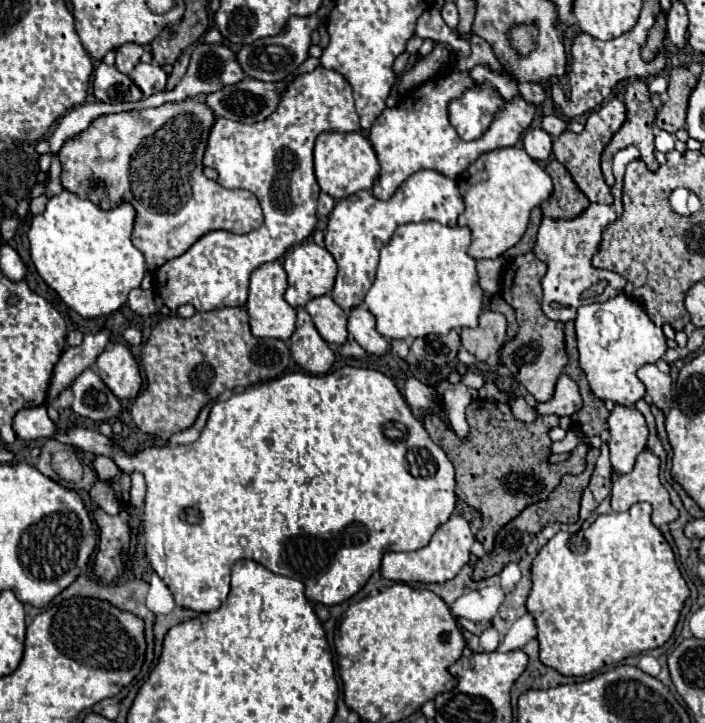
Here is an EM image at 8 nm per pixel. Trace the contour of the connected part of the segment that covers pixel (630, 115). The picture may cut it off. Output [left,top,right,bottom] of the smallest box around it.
[602,80,660,186]

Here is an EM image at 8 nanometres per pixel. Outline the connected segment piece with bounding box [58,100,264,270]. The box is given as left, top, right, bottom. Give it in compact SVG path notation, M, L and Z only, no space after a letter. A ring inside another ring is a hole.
M184 100L184 104L162 104L158 108L146 108L146 110L128 110L128 112L120 112L120 114L104 114L104 116L98 116L96 120L92 120L92 124L88 126L88 130L68 138L60 152L58 152L58 158L60 158L60 164L62 164L62 174L60 174L60 180L62 180L62 188L68 190L68 192L74 192L76 196L80 198L88 198L92 200L98 208L102 210L112 210L116 208L120 202L130 202L136 210L136 220L134 220L134 232L132 232L132 244L136 244L136 248L144 254L146 258L146 266L148 270L156 270L160 268L164 262L184 254L202 234L206 232L212 232L212 230L228 230L228 232L236 232L236 234L246 234L254 228L258 228L262 224L262 208L256 200L256 196L248 190L226 190L222 188L220 184L216 184L214 180L208 180L204 174L202 174L202 156L204 156L204 148L206 148L206 140L208 140L208 132L210 132L210 126L212 126L212 120L214 120L214 112L208 112L208 108L204 108L204 102L198 102L198 100Z

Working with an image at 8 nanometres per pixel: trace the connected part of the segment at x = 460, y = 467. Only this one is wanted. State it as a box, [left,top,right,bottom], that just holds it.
[424,398,588,552]

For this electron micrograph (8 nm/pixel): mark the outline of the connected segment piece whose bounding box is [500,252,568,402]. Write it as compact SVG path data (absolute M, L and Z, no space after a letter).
M528 252L512 260L512 264L504 272L502 280L502 298L514 308L516 320L522 320L518 334L508 340L500 350L500 362L512 372L512 376L534 396L536 402L548 402L552 398L558 376L562 374L568 358L564 350L564 324L550 320L542 308L542 276L548 266Z

